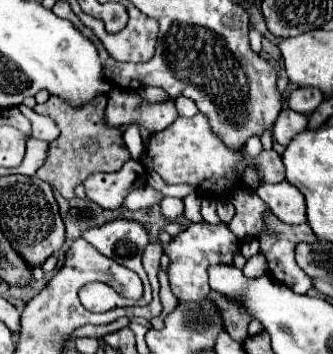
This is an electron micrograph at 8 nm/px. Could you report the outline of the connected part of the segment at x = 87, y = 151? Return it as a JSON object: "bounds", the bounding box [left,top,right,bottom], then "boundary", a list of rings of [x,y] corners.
{"bounds":[35,96,129,198],"boundary":[[[51,96],[45,104],[35,106],[35,112],[51,116],[61,130],[59,138],[51,142],[49,156],[45,164],[37,170],[37,176],[59,190],[63,198],[75,198],[73,186],[81,184],[91,172],[117,172],[123,162],[129,160],[129,150],[123,142],[119,126],[105,124],[105,106],[105,96],[97,96],[91,104],[85,104],[83,108],[71,108],[71,104],[59,100],[59,96]]]}

